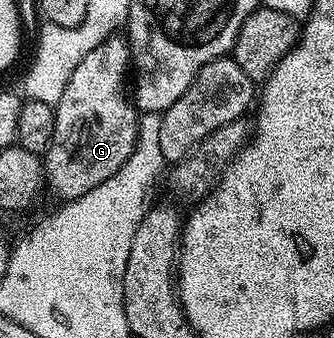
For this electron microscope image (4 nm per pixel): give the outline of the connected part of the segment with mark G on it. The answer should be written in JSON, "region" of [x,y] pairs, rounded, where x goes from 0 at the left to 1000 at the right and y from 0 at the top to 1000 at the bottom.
{"region":[[[365,104],[329,107],[290,148],[266,148],[243,172],[219,231],[195,254],[177,305],[162,311],[165,370],[159,420],[126,464],[129,512],[144,553],[159,556],[180,595],[243,586],[278,550],[302,550],[314,527],[338,527],[374,467],[398,456],[410,420],[419,334],[410,328],[386,260],[368,246],[386,237],[392,148]]]}

